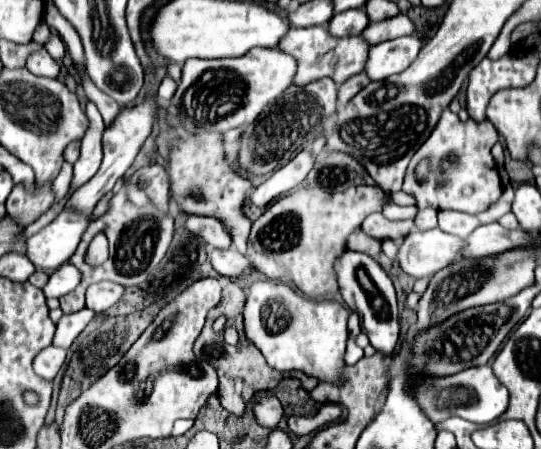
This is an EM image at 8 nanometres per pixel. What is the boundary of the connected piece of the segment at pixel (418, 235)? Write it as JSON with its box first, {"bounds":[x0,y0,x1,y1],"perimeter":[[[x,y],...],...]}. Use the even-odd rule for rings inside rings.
{"bounds":[397,228,463,278],"perimeter":[[[413,228],[397,252],[397,262],[401,270],[413,278],[433,276],[441,268],[461,258],[463,240],[449,236],[439,228],[417,230]]]}

